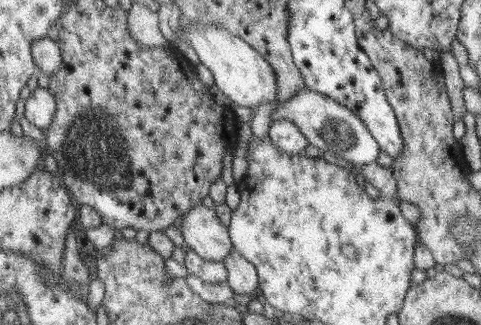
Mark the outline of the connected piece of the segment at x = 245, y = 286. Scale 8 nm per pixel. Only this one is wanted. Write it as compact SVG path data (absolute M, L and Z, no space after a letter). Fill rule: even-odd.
M236 249L224 258L227 266L228 285L240 295L252 295L259 289L259 277L256 268L250 264Z

